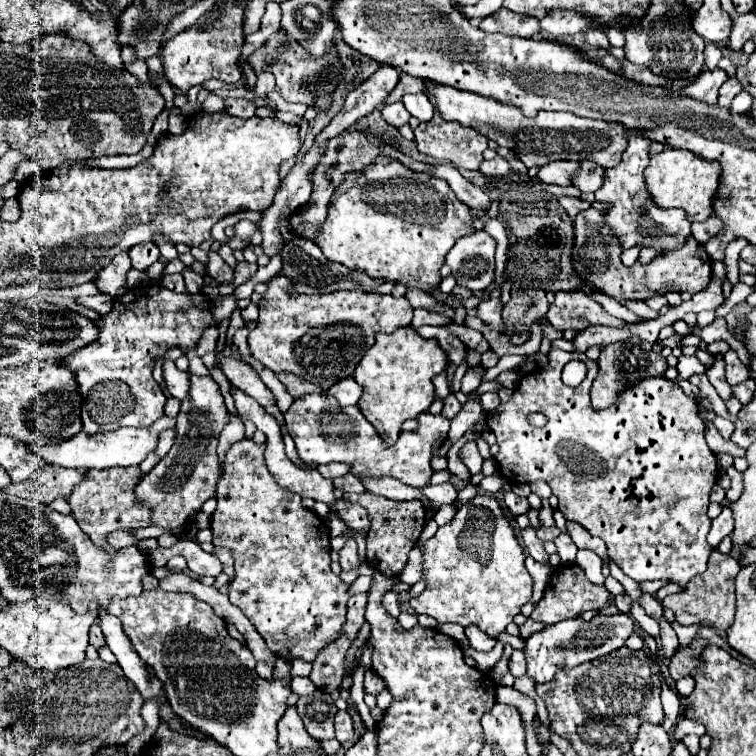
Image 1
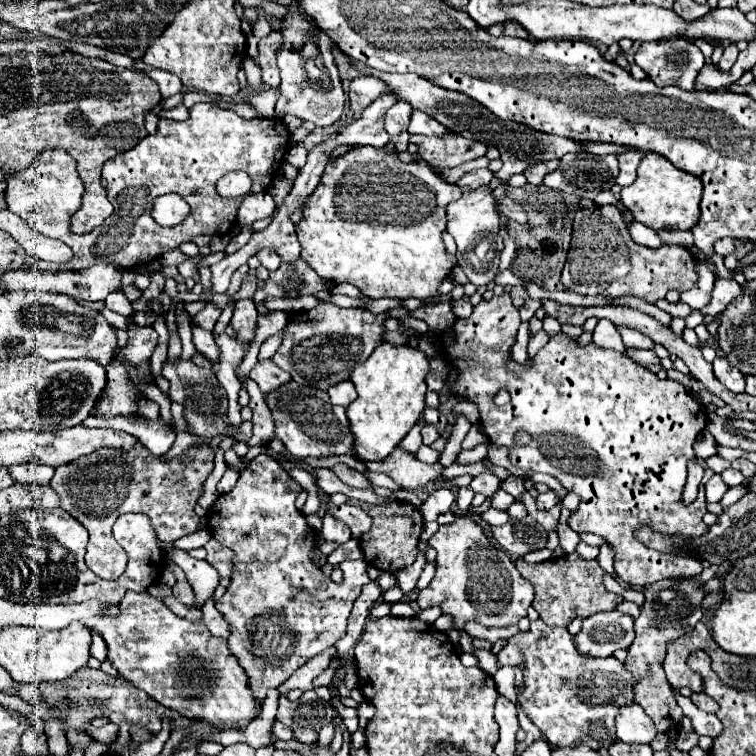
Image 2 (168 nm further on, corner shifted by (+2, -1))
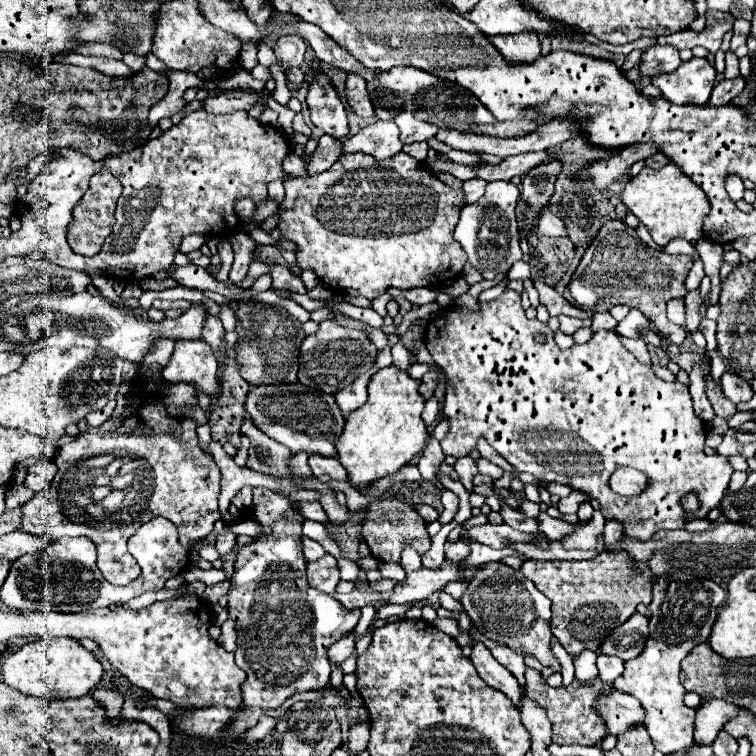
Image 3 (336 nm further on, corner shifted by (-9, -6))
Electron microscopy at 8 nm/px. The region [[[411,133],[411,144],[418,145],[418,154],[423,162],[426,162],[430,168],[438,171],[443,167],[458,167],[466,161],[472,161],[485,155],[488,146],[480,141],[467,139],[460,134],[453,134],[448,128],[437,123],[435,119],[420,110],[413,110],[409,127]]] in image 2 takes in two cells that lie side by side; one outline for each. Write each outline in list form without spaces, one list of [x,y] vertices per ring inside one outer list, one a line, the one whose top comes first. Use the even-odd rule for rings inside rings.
[[[413,110],[407,130],[411,134],[424,135],[428,137],[445,137],[452,134],[448,128],[443,127],[442,124],[437,123],[435,119],[431,119],[430,116],[420,110]]]
[[[411,134],[411,144],[418,145],[418,154],[430,168],[458,167],[485,155],[488,146],[480,141],[467,139],[460,134],[433,136]]]

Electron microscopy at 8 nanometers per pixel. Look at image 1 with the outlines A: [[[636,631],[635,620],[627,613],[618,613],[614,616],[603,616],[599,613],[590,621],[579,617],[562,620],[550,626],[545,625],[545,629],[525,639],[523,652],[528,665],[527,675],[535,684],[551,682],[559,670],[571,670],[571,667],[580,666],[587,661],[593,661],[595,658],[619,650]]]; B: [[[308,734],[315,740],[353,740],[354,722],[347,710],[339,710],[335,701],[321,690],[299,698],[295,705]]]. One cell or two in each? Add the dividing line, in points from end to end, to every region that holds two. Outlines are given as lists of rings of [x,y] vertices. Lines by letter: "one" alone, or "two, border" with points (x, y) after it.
A: one
B: two, border (338, 709), (333, 718), (335, 738)

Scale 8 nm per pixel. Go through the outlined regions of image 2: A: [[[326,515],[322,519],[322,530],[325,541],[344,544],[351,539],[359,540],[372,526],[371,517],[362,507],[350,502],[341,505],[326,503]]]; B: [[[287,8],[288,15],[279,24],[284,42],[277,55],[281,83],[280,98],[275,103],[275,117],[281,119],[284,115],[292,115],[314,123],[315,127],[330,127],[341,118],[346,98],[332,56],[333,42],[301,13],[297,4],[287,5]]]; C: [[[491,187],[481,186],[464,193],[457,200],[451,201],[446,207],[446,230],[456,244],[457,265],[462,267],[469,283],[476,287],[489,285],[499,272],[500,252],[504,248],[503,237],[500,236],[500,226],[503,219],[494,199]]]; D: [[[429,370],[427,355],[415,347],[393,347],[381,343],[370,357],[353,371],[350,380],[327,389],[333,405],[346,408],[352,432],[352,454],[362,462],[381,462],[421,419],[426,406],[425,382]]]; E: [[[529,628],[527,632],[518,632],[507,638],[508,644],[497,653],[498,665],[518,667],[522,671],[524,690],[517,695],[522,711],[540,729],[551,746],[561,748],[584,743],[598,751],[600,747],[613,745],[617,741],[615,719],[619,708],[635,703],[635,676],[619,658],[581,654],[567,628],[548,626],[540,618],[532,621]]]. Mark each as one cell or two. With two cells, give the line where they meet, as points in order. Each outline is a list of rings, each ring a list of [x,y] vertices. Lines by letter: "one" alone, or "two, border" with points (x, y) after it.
A: two, border (326, 510), (347, 526), (351, 537)
B: one
C: one
D: two, border (351, 379), (357, 396), (346, 408)
E: one

